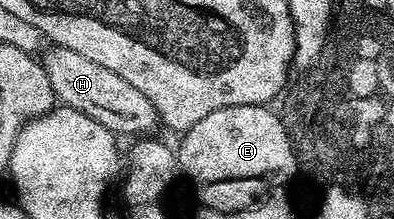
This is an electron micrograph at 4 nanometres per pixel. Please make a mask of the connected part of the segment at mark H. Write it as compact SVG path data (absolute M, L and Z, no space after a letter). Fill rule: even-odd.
M51 45L49 49L50 51L46 55L41 55L40 61L48 76L48 84L52 84L54 97L61 105L72 108L76 112L84 112L84 116L96 120L96 124L104 124L104 128L111 130L115 136L123 136L122 134L150 136L155 133L154 129L159 129L160 119L156 108L148 100L148 96L144 96L144 92L132 88L132 84L128 84L128 80L124 80L124 76L116 76L116 72L111 72L108 68L80 56L80 52L72 52L72 48Z

